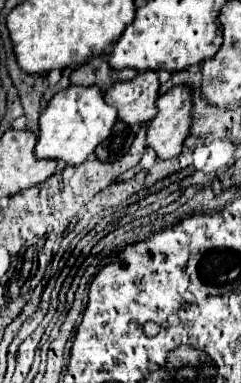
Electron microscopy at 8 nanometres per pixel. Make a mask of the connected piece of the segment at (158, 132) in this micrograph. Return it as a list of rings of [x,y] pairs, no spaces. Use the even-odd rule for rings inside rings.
[[[174,86],[158,98],[156,106],[158,114],[148,124],[148,146],[152,146],[162,160],[176,158],[192,128],[192,90],[188,90],[188,86]]]

